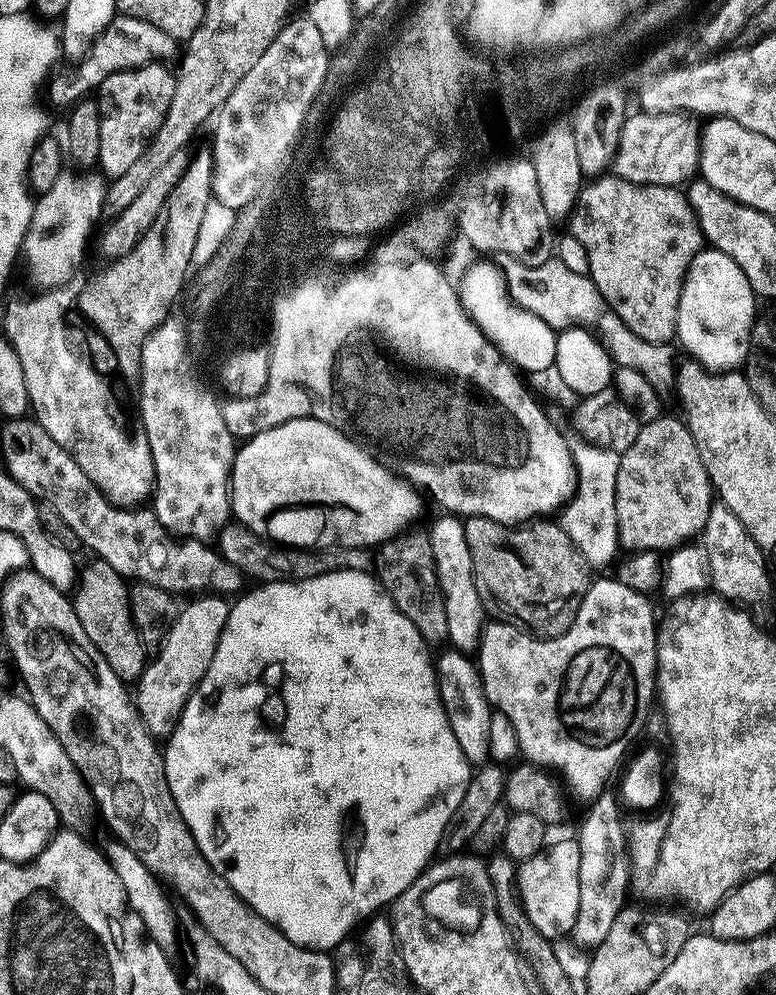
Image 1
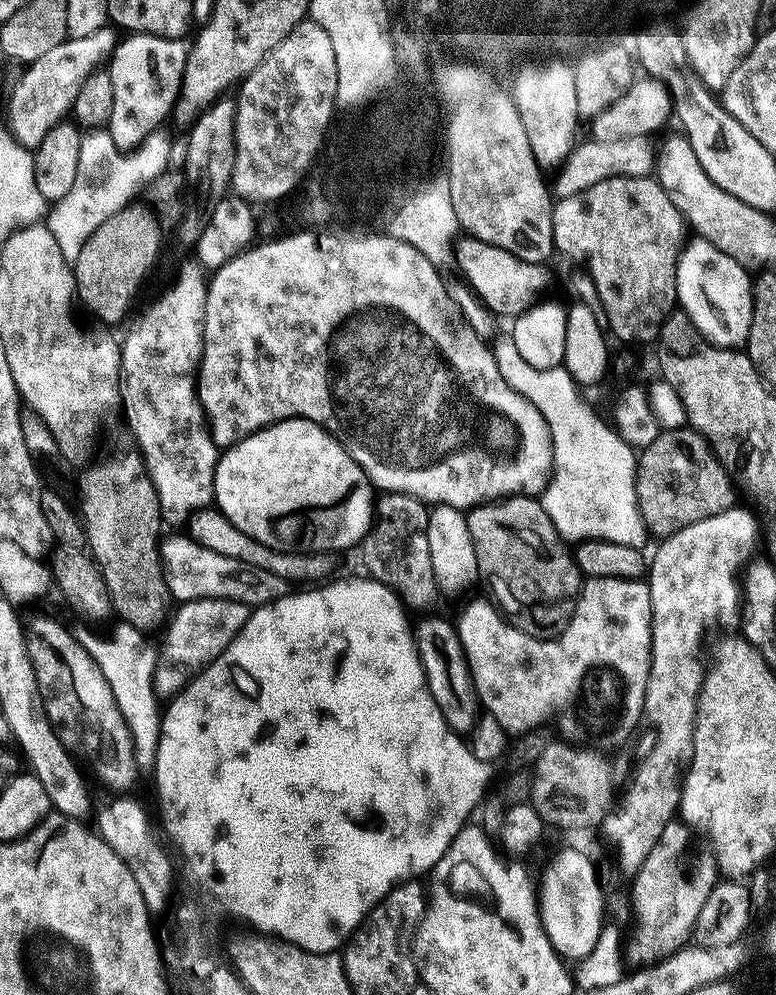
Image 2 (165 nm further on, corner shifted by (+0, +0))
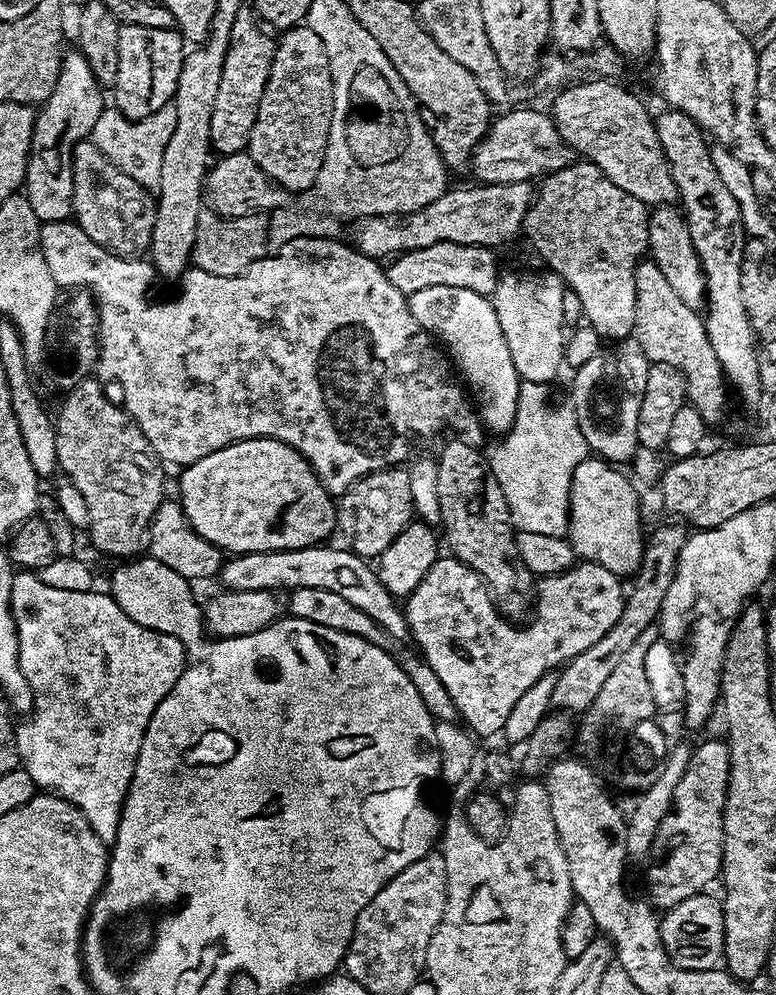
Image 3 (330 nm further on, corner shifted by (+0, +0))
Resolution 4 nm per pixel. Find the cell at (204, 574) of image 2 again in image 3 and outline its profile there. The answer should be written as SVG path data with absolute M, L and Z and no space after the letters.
M293 588L286 596L286 612L287 615L294 618L302 618L310 622L318 622L318 626L326 626L330 630L338 630L339 632L349 632L358 638L362 638L366 642L370 642L374 646L378 646L382 650L389 652L391 656L400 663L400 667L410 678L410 682L414 682L414 686L418 690L418 694L422 698L422 702L426 702L428 713L436 720L456 720L458 713L456 706L450 694L446 690L446 686L442 684L438 678L438 674L434 672L419 651L407 648L397 637L394 637L386 631L381 624L374 622L374 618L370 618L370 614L366 614L363 610L358 610L358 606L354 606L347 598L342 598L342 594L338 594L334 590L318 590L317 588Z

